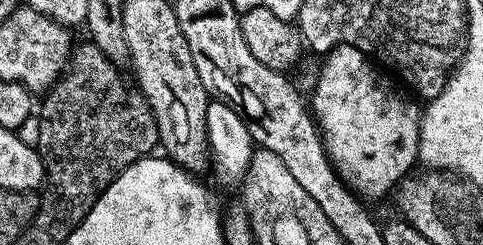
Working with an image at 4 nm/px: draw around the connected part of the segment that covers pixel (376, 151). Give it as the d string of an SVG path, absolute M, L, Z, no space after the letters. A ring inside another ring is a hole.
M334 46L322 62L325 63L317 70L317 83L311 88L311 114L319 127L325 151L337 173L362 199L381 198L418 165L422 111L419 106L417 110L418 103L412 97L401 98L400 92L379 71L373 70L369 55L359 48Z

